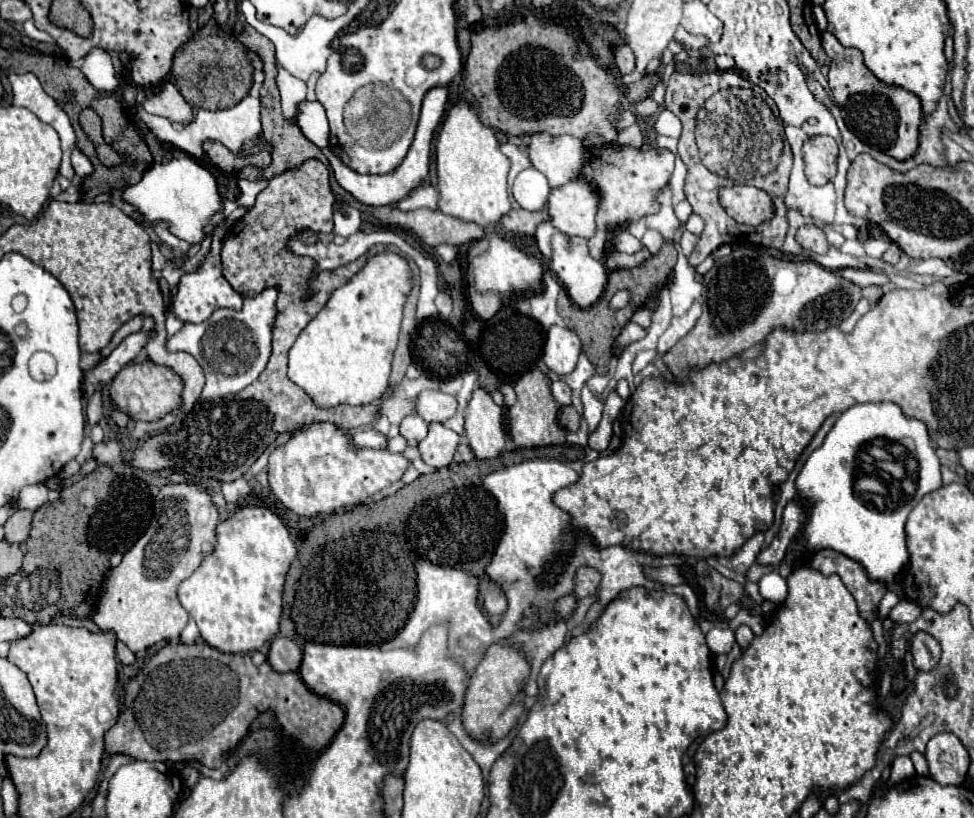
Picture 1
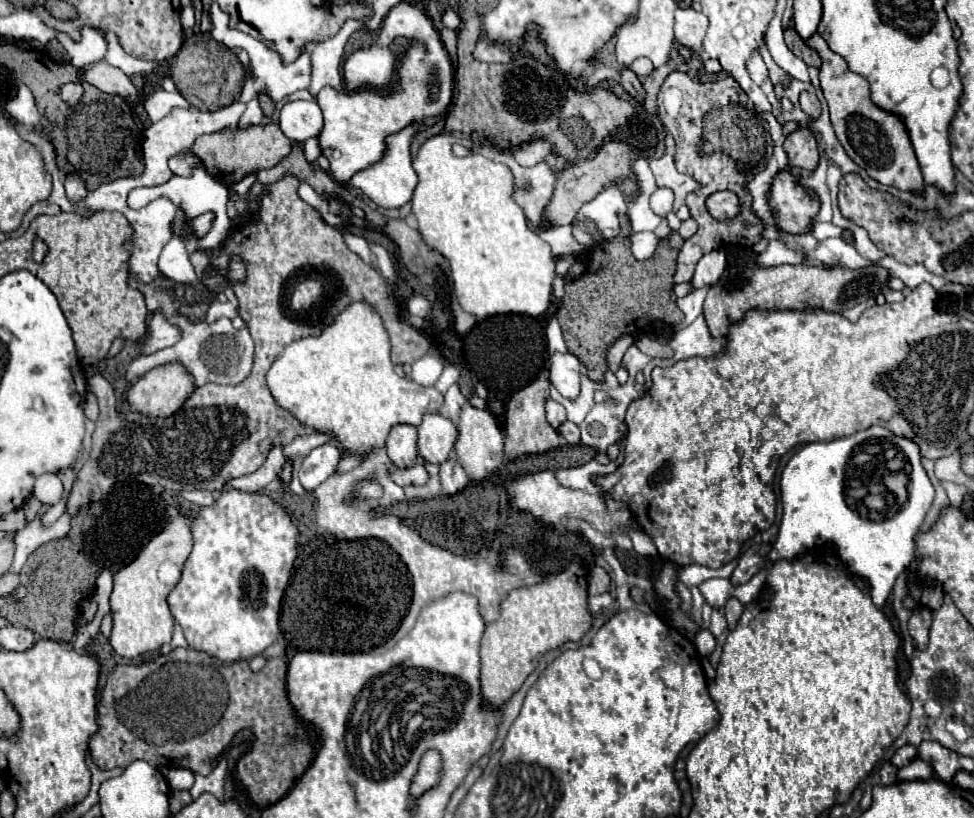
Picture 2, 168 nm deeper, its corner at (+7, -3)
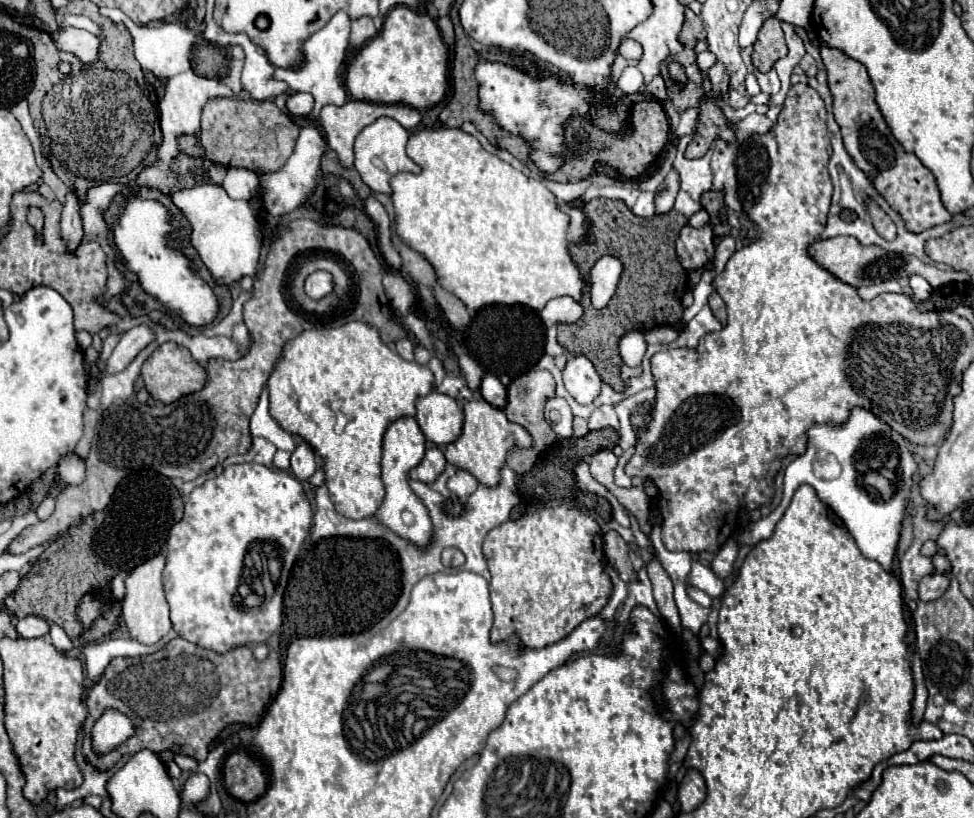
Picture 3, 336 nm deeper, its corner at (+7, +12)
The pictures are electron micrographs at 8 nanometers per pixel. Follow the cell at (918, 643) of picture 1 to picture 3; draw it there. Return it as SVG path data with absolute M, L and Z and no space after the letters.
M933 571L931 575L925 575L919 583L919 599L921 601L935 601L939 599L951 583L951 575L949 573L937 573Z

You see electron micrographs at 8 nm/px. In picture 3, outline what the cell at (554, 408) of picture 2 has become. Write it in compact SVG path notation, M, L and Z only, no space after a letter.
M561 397L549 399L547 407L545 407L545 419L549 421L549 425L557 433L557 437L563 437L563 439L573 437L573 427L571 427L573 413L565 399L561 399Z

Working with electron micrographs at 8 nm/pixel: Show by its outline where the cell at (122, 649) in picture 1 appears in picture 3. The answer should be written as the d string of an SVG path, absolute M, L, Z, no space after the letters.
M120 572L118 575L116 575L113 578L113 581L111 582L111 592L113 597L117 599L117 601L122 601L125 596L125 580L126 573Z

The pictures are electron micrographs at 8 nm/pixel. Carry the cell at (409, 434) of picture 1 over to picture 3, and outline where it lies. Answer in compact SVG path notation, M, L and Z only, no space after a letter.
M401 417L393 421L383 439L383 485L385 485L385 499L377 513L373 515L381 525L391 529L401 539L413 543L419 549L427 549L433 541L433 523L429 517L429 509L425 503L411 491L409 487L409 471L421 463L425 455L425 437L413 417Z

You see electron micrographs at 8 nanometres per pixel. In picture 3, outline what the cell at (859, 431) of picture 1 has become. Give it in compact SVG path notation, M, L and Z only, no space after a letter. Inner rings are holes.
M853 409L849 421L843 425L815 425L807 431L809 445L803 455L799 455L785 469L785 493L775 511L759 521L737 529L733 535L737 545L757 545L765 537L773 535L773 525L781 519L781 513L789 507L795 489L803 483L813 485L821 501L835 511L835 515L845 523L853 539L857 541L863 557L877 561L885 571L893 569L893 555L899 543L901 521L905 515L905 503L913 483L913 473L917 463L907 449L907 441L889 429L883 421L877 421L867 409ZM893 473L893 487L891 487ZM869 477L885 477L887 489L879 489Z

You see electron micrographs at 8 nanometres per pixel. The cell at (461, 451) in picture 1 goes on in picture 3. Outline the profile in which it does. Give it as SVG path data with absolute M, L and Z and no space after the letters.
M457 469L457 473L447 481L447 487L449 487L451 495L461 499L461 501L467 499L477 489L477 485L479 485L479 481L471 473L461 471L461 469Z

